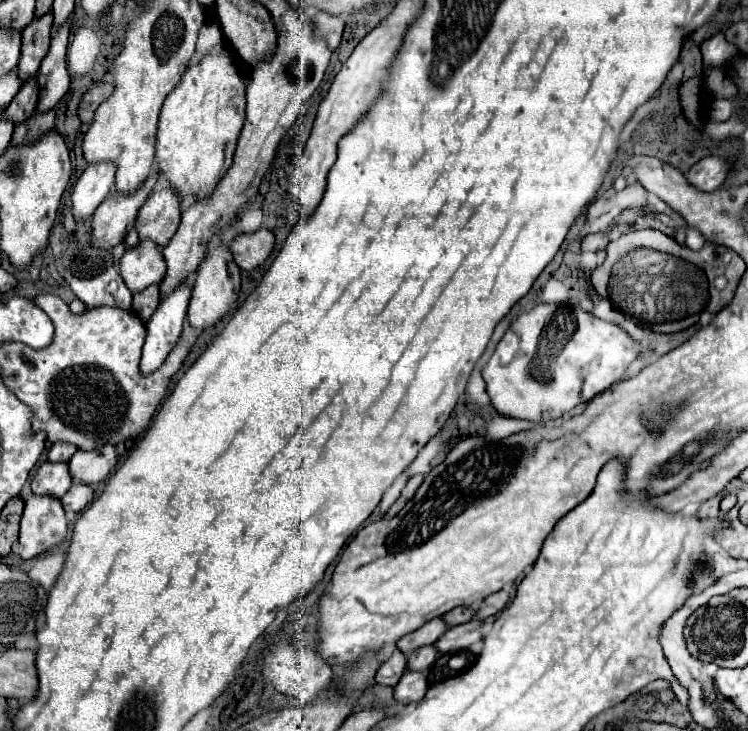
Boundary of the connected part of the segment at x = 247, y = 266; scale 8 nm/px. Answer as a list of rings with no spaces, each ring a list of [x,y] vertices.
[[[261,228],[253,234],[241,234],[227,242],[227,248],[241,270],[253,270],[265,262],[275,244],[275,236]]]

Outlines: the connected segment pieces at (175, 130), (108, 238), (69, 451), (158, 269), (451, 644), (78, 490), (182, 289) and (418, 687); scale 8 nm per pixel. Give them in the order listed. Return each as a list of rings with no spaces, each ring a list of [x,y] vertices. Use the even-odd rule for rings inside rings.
[[[221,50],[215,56],[203,56],[199,64],[195,64],[183,74],[177,88],[163,102],[155,140],[155,164],[159,176],[169,180],[169,186],[181,200],[189,196],[193,200],[209,198],[217,188],[217,182],[225,176],[225,172],[233,162],[233,152],[243,122],[245,122],[245,84],[233,64],[231,52]]]
[[[153,172],[145,186],[137,190],[137,194],[129,194],[129,198],[121,198],[121,194],[109,194],[109,198],[95,210],[91,222],[91,246],[113,250],[133,228],[133,218],[137,218],[137,210],[143,206],[149,190],[157,182],[157,172]]]
[[[57,442],[57,444],[53,444],[53,446],[49,448],[47,460],[49,460],[49,462],[69,462],[69,458],[71,458],[75,452],[77,452],[75,446],[69,446],[69,444],[65,444],[65,442]]]
[[[141,242],[131,252],[125,252],[119,264],[119,274],[133,294],[151,284],[159,284],[165,276],[165,270],[161,250],[157,250],[157,246],[149,246],[149,242]]]
[[[467,622],[461,626],[449,628],[433,646],[437,646],[439,654],[457,654],[467,650],[471,644],[477,644],[481,640],[479,624],[477,622]]]
[[[73,482],[73,486],[67,490],[67,494],[61,498],[61,504],[65,510],[81,512],[87,508],[87,504],[93,500],[93,490],[85,484]]]
[[[181,284],[171,296],[167,296],[159,304],[155,314],[147,322],[149,334],[145,336],[143,356],[139,364],[139,370],[143,376],[157,370],[165,362],[173,346],[177,344],[183,322],[185,322],[189,298],[191,298],[191,286]]]
[[[405,672],[399,684],[393,688],[393,698],[399,704],[411,704],[425,696],[427,676],[423,672]]]

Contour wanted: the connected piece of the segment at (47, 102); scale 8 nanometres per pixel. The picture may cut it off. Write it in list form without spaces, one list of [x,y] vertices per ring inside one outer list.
[[[69,24],[61,26],[61,30],[53,34],[51,48],[37,72],[37,86],[39,86],[39,102],[35,108],[37,112],[47,112],[55,108],[55,104],[69,90],[67,44],[69,44]]]

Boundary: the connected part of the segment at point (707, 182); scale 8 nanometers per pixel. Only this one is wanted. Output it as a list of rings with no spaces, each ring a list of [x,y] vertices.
[[[705,156],[695,166],[691,166],[687,180],[703,192],[713,192],[719,186],[723,186],[727,176],[729,176],[729,162],[725,158]]]

